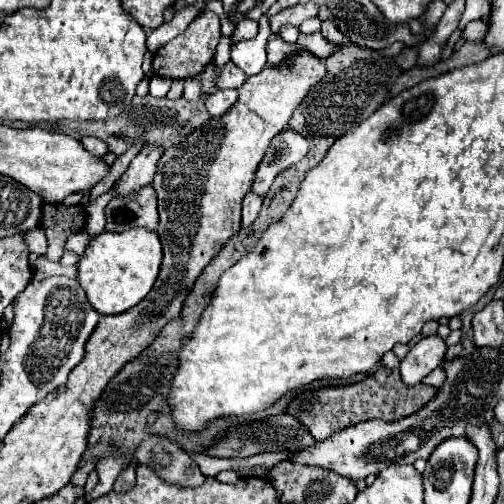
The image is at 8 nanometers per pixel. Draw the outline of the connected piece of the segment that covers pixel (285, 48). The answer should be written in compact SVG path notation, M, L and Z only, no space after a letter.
M272 34L272 36L268 38L268 44L266 44L266 52L268 52L268 64L276 66L276 64L284 62L284 58L292 56L292 54L296 52L296 48L298 48L296 44L288 44L288 42L284 42L280 36Z

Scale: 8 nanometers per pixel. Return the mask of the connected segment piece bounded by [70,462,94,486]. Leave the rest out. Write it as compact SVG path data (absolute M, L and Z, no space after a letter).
M90 462L90 464L84 464L84 466L80 466L76 472L74 472L74 476L72 476L72 484L76 484L76 486L84 486L84 482L86 482L86 478L88 478L88 474L90 474L90 470L94 468L94 464Z

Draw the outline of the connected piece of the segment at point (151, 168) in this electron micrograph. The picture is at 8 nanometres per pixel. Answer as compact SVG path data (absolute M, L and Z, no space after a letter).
M158 144L144 146L144 150L140 150L140 154L130 162L128 170L116 180L118 194L136 192L144 184L150 184L152 178L154 178L154 174L156 174L156 164L158 164L162 152L164 150Z

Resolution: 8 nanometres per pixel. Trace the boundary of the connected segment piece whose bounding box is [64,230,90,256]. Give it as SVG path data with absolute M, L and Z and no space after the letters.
M82 230L82 232L78 232L78 234L72 234L72 236L68 238L68 242L66 242L66 248L64 248L64 250L70 250L70 252L74 252L74 254L78 254L78 256L80 256L80 252L84 252L84 250L86 250L88 240L90 240L90 236L88 236L88 232L86 232L86 230Z

